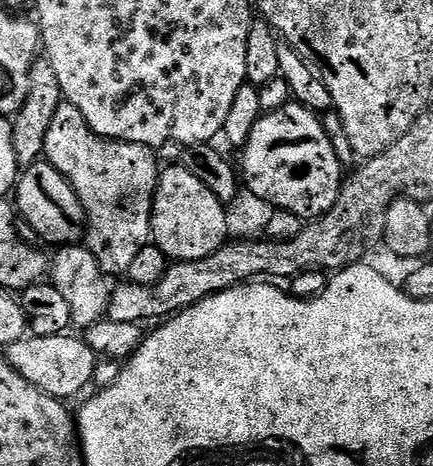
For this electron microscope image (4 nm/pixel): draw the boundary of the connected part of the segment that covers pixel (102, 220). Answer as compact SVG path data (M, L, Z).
M67 102L61 103L51 119L46 133L43 159L58 170L74 186L84 207L86 217L86 246L94 254L98 266L105 276L123 277L130 270L138 250L142 250L152 239L152 199L156 183L160 180L161 165L156 165L157 153L141 144L124 144L121 140L107 140L98 135L78 114L78 110Z

